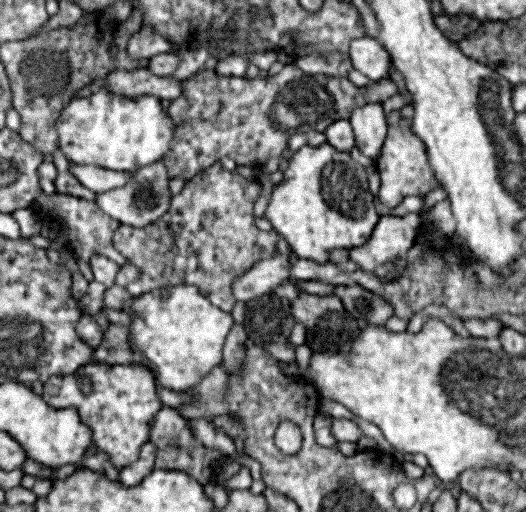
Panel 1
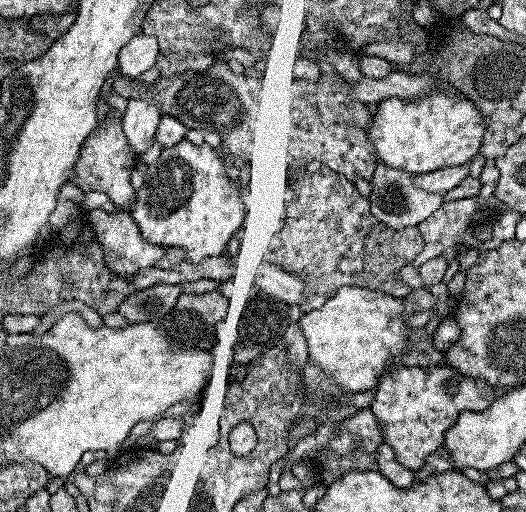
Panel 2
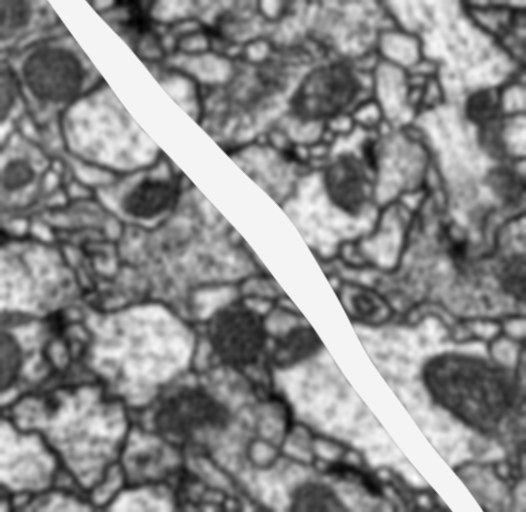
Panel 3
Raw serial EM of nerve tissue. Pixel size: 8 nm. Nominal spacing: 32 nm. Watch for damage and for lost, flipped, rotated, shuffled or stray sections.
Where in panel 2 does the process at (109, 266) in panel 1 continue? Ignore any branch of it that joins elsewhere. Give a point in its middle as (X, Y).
(433, 271)

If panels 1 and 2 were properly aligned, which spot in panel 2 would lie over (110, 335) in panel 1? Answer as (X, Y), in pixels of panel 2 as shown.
(425, 337)

